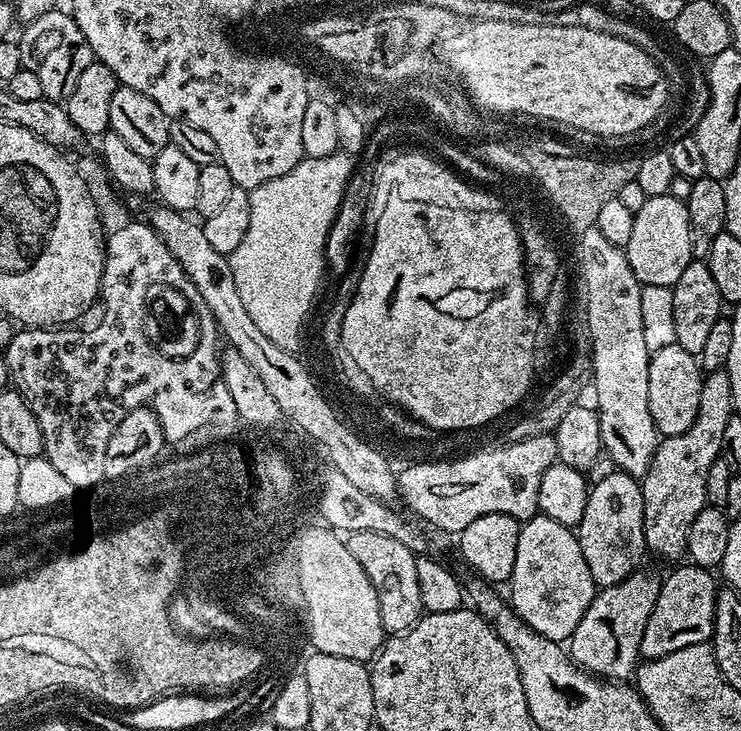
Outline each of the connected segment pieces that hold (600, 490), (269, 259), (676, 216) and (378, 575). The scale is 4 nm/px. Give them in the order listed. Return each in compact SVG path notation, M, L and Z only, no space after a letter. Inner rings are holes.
M619 470L611 471L589 487L582 522L578 526L582 555L593 575L594 584L600 588L623 582L641 567L640 559L646 556L640 480Z
M343 151L326 158L305 158L298 162L298 166L294 166L294 170L290 170L290 174L282 174L282 178L270 178L270 182L251 189L250 226L246 229L246 238L242 238L238 250L234 250L230 257L234 282L258 330L262 330L270 342L282 348L295 349L302 335L304 309L308 308L320 272L320 248L327 244L328 232L335 222L353 167L353 157Z
M670 195L650 196L634 218L634 230L627 246L630 270L640 285L666 286L678 282L682 270L693 260L691 250L691 224L685 201Z
M370 530L347 533L346 543L350 554L354 554L362 570L366 570L366 578L370 578L378 594L378 614L382 614L385 633L388 636L402 636L410 631L425 615L422 590L418 590L417 553L406 550L406 546L395 538Z

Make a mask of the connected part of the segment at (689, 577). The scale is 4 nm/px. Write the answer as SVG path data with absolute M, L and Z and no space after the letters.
M684 562L676 567L680 566L681 568L674 569L668 577L663 577L658 602L654 602L654 610L650 610L640 647L640 655L644 660L666 658L666 654L674 654L674 650L682 650L682 646L707 644L711 641L718 580L716 584L712 577L715 575L697 564Z

